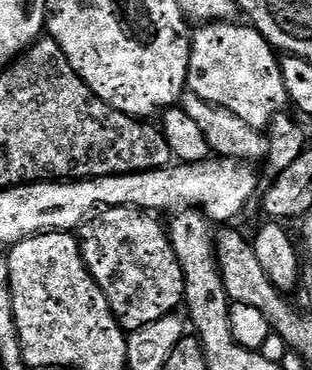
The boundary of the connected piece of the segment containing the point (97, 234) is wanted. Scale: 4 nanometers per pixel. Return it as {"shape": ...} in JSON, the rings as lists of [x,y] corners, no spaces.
{"shape":[[[106,207],[98,210],[79,231],[83,261],[91,277],[107,297],[117,324],[127,333],[143,329],[174,314],[185,301],[185,278],[179,265],[179,257],[171,245],[168,230],[157,219],[160,218],[135,207]]]}

